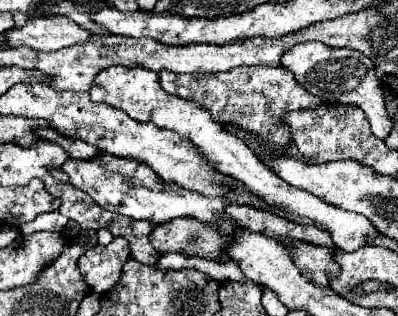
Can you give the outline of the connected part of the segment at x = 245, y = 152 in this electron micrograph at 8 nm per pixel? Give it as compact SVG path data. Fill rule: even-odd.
M111 66L109 70L101 70L101 74L97 74L97 78L89 90L89 96L93 102L105 102L113 108L127 112L133 120L153 122L159 128L173 130L173 132L181 134L183 138L189 138L189 142L193 142L193 146L197 146L197 150L201 150L201 154L205 154L205 162L209 162L215 170L245 184L253 194L257 194L269 206L277 206L289 214L303 216L303 218L313 220L319 226L325 226L325 230L333 238L333 244L345 252L359 250L361 246L367 244L369 238L373 238L373 234L377 234L377 228L365 216L335 208L335 206L319 200L317 196L297 190L295 186L289 186L285 180L277 178L277 174L273 174L265 166L265 162L239 136L227 132L221 124L213 122L211 114L207 114L199 104L167 94L159 84L159 74L155 74L151 70L125 68L125 66Z

